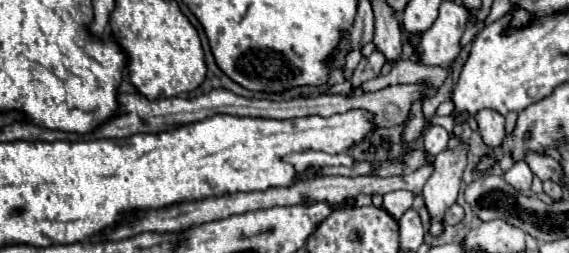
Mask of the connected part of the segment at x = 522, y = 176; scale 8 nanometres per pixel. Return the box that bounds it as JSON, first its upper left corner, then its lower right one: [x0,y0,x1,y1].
[504,162,532,192]

